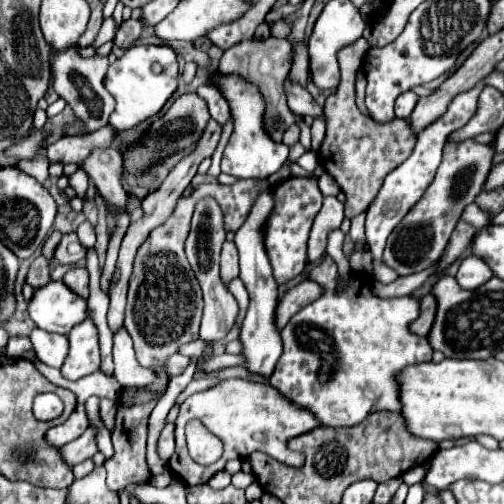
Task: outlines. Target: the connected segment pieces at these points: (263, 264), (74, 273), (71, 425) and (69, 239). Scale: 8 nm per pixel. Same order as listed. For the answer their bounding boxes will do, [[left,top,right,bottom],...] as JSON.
[[235,188,281,378],[63,268,89,298],[47,404,89,446],[53,234,85,264]]

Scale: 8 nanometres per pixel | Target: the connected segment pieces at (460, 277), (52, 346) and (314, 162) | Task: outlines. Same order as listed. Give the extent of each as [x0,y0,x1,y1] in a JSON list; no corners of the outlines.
[[455,256,493,290],[29,328,67,368],[297,150,319,172]]

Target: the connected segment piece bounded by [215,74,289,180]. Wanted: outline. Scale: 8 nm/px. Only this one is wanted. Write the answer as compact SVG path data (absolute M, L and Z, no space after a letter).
M221 74L219 80L215 82L215 86L219 88L221 96L227 100L227 104L231 108L231 118L233 118L233 134L229 138L229 144L227 144L223 160L221 160L221 172L231 174L241 180L269 178L283 166L283 162L289 156L289 148L275 144L269 138L269 134L265 132L265 126L263 126L265 98L263 98L263 94L259 92L259 88L255 84L247 82L239 74Z

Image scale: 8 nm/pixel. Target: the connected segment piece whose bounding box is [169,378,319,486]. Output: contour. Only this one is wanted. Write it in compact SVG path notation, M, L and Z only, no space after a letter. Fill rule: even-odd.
M241 378L223 380L209 390L191 394L179 408L179 416L175 420L177 450L169 460L169 470L175 476L179 476L179 480L183 484L201 486L201 484L207 484L215 472L223 470L227 460L233 460L235 454L241 460L245 460L253 452L263 452L281 464L299 468L305 462L305 455L289 450L287 440L297 434L309 432L317 426L319 426L319 422L315 420L315 416L311 416L309 412L299 412L293 404L287 404L287 400L283 400L283 396L279 396L279 392L275 392L271 388L271 384L267 384L267 382L251 382L251 380L241 380ZM193 418L201 420L203 426L207 426L207 430L223 442L223 448L225 448L223 456L211 466L201 466L197 462L193 462L187 452L185 424L187 424L187 420L193 420Z

